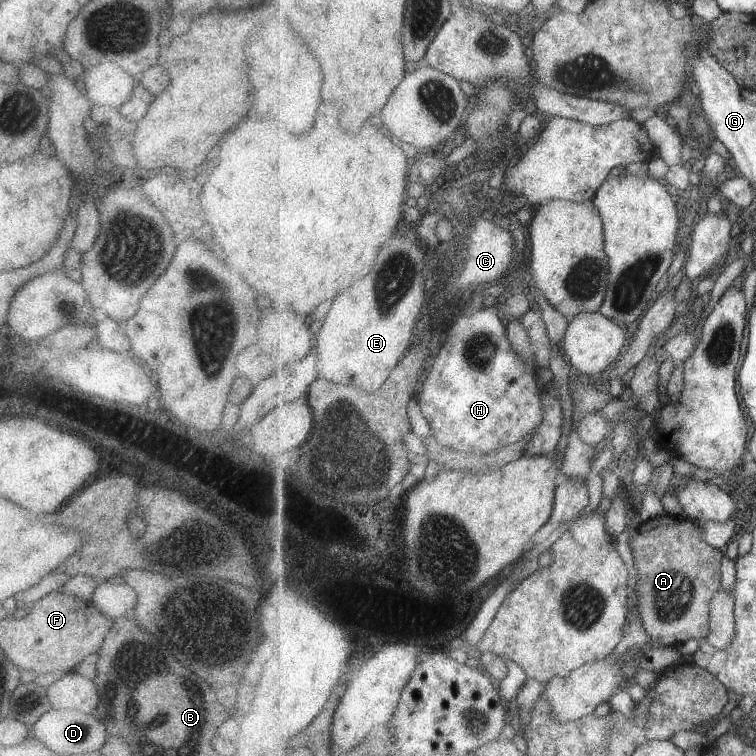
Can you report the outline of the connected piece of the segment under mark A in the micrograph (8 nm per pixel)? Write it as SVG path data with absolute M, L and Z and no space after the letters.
M666 513L642 523L630 533L628 542L638 572L635 586L637 614L653 645L676 648L687 640L703 642L707 639L710 634L710 613L713 602L722 588L724 550L706 542L699 528Z

